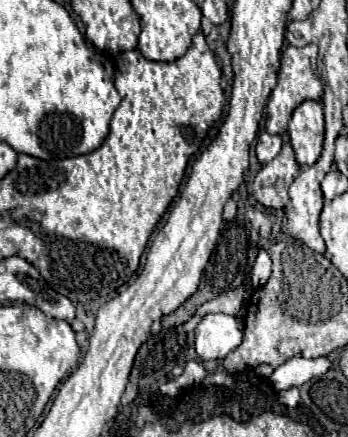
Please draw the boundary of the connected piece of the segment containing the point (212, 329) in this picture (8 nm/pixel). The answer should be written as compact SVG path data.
M208 314L196 326L196 354L204 362L224 360L242 344L244 324L226 314Z

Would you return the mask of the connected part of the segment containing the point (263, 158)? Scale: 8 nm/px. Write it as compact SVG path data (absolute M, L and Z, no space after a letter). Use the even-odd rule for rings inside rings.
M262 132L258 136L258 144L256 144L256 156L258 156L258 162L260 164L266 164L270 162L282 148L282 138L276 136L276 134L268 134L268 132Z

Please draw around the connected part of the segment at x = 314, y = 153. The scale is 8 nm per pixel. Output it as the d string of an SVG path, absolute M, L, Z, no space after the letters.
M314 100L302 102L290 118L288 134L296 152L296 162L300 166L312 166L320 158L324 142L322 104Z

